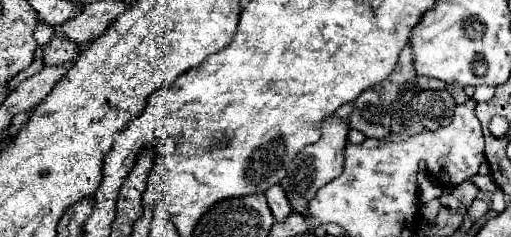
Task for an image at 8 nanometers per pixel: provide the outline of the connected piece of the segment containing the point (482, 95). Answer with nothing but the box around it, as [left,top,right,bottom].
[471,85,495,103]

